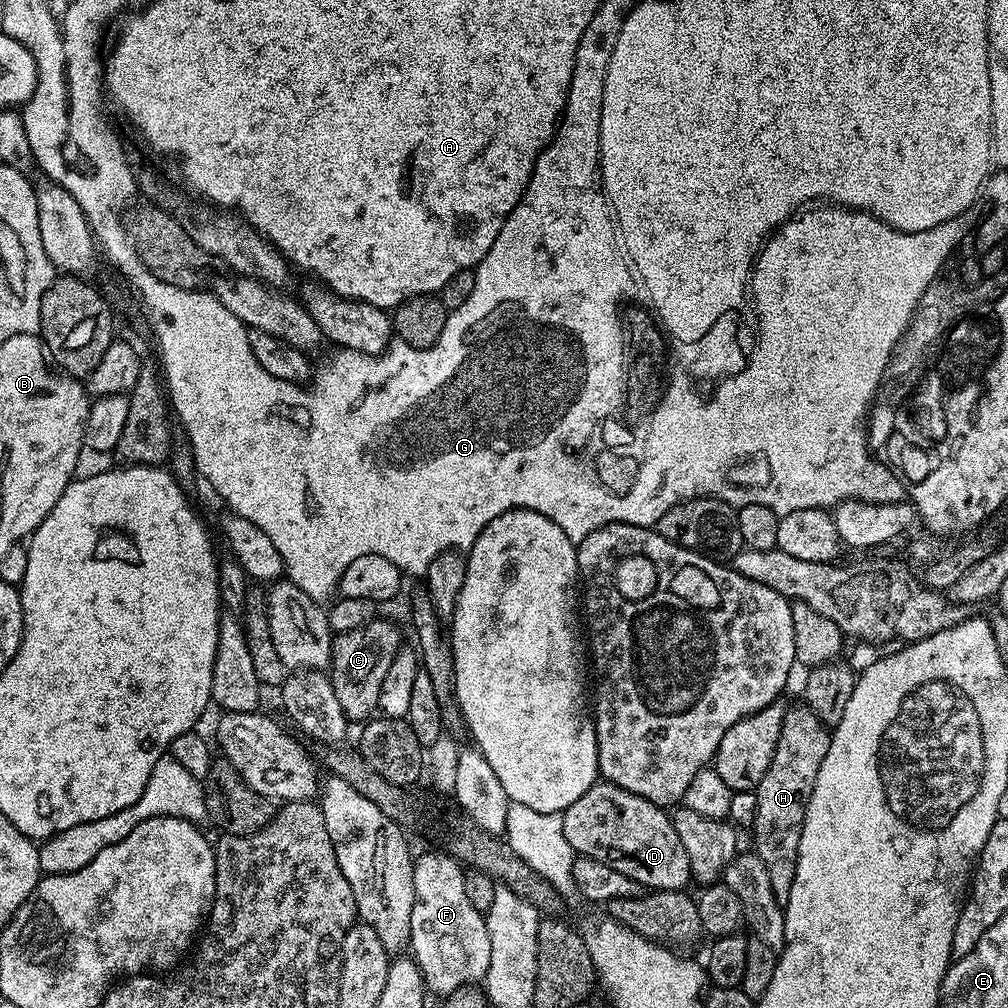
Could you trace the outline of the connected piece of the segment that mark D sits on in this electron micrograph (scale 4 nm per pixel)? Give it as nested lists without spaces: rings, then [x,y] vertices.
[[[597,782],[562,815],[562,830],[573,853],[602,862],[648,890],[678,892],[689,887],[690,858],[686,858],[686,849],[674,831],[671,815],[654,802],[630,794],[622,786]]]

